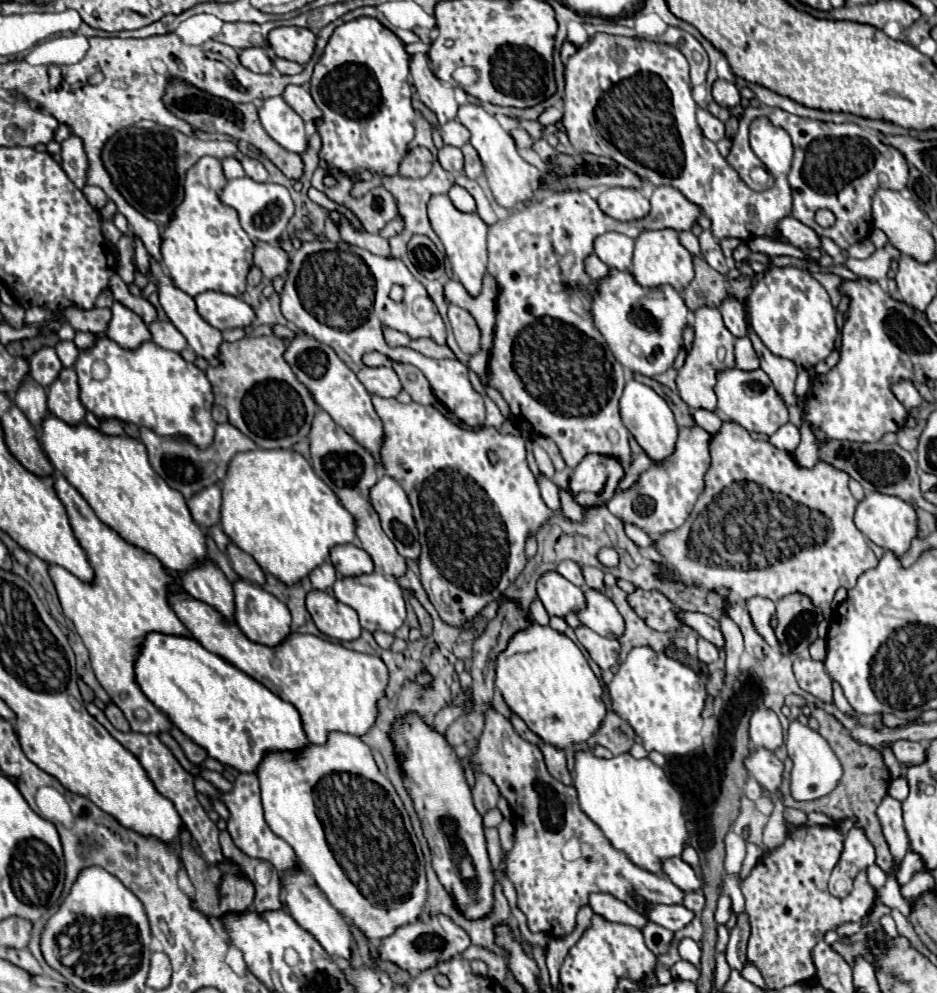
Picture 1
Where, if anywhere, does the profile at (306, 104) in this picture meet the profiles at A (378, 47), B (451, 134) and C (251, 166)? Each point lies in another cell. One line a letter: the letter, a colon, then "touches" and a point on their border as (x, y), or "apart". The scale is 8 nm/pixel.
A: touches (315, 105)
B: apart
C: apart

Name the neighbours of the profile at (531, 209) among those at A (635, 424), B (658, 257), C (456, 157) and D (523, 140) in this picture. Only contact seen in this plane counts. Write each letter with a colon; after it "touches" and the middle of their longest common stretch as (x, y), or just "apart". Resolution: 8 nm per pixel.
A: touches (619, 410)
B: touches (657, 228)
C: apart
D: apart

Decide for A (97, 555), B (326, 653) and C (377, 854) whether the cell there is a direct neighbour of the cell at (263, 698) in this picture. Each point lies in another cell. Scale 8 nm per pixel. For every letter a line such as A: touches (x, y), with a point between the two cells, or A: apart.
A: touches (134, 673)
B: touches (257, 681)
C: touches (278, 750)

